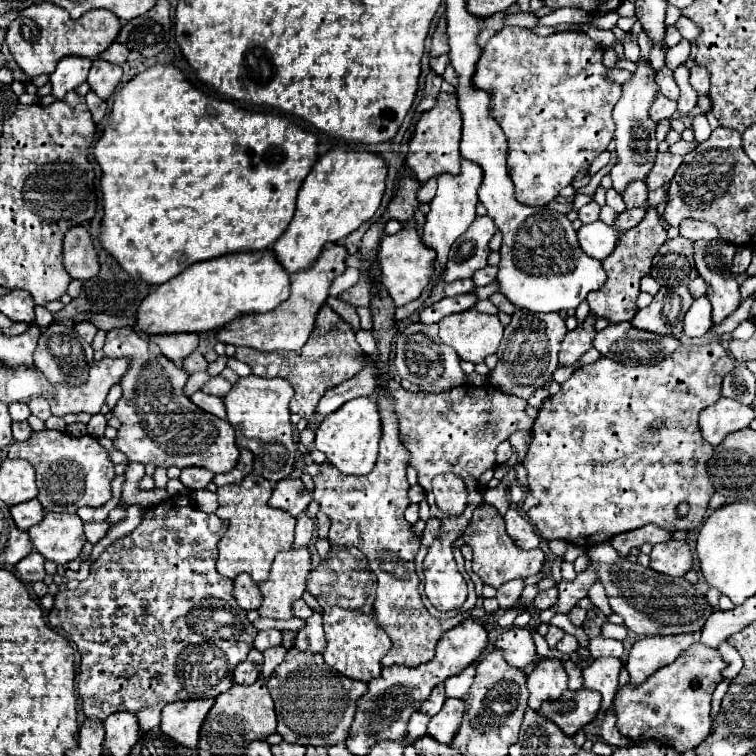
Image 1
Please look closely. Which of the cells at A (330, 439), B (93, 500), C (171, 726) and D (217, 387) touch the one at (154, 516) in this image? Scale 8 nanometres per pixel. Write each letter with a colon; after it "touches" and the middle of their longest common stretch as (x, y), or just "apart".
A: apart
B: apart
C: touches (181, 700)
D: apart

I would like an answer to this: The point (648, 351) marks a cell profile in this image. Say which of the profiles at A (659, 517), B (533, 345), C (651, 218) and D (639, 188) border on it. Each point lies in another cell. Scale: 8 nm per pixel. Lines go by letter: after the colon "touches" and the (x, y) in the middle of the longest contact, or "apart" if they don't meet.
A: touches (640, 365)
B: apart
C: touches (620, 322)
D: apart

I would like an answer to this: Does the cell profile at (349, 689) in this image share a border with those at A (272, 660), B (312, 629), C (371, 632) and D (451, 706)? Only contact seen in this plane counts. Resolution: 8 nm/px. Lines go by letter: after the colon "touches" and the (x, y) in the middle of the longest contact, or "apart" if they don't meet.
A: touches (277, 666)
B: touches (307, 651)
C: touches (340, 672)
D: apart

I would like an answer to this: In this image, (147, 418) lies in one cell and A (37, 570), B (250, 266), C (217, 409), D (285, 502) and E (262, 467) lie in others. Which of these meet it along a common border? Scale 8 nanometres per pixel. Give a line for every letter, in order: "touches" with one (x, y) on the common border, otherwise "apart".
A: apart
B: touches (139, 333)
C: touches (205, 410)
D: apart
E: touches (234, 433)

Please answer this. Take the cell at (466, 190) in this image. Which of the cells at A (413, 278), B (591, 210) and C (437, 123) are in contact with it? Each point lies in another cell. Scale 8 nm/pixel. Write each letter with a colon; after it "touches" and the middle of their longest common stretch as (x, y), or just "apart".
A: touches (435, 256)
B: apart
C: touches (451, 173)

